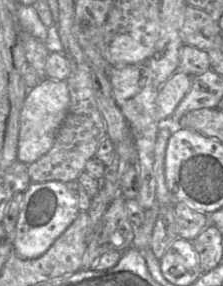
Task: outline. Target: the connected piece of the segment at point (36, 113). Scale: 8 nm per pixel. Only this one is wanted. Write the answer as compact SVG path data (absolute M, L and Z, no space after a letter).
M46 77L28 90L20 114L17 160L31 164L51 149L67 115L69 104L70 95L66 80Z

